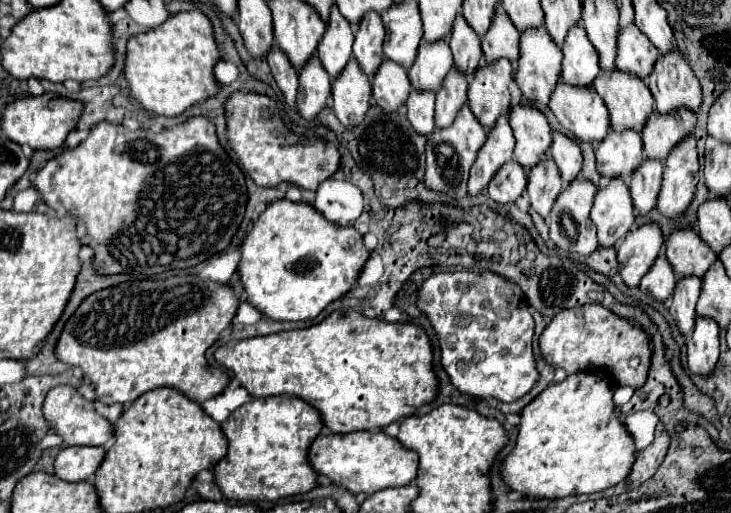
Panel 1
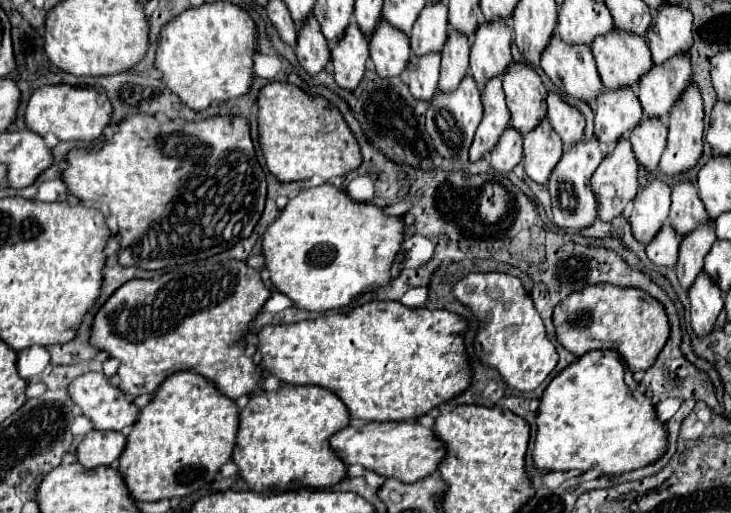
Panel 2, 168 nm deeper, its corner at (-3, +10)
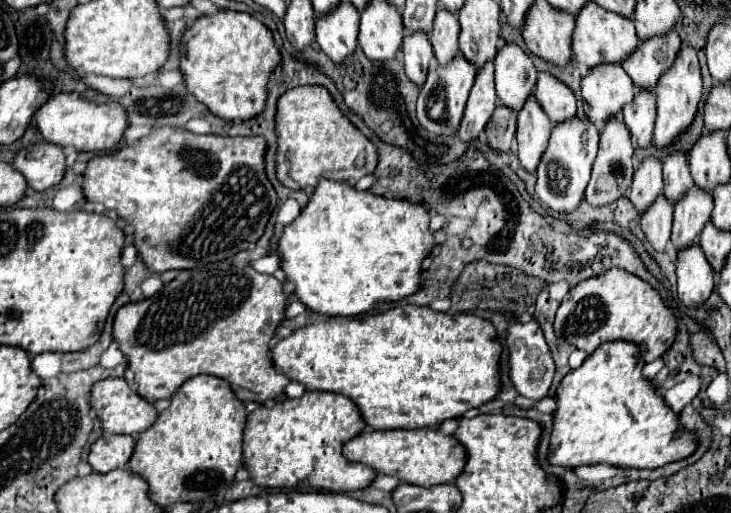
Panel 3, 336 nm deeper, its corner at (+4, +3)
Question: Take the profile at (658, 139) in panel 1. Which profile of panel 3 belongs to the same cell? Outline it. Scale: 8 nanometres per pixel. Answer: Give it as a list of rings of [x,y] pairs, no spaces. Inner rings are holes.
[[[676,31],[664,37],[652,37],[624,61],[624,71],[634,81],[636,89],[642,91],[656,91],[656,83],[660,75],[674,63],[676,55],[680,53],[682,41]]]

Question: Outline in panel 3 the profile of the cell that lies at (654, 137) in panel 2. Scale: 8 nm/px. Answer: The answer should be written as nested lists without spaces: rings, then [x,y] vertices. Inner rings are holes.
[[[636,91],[636,97],[622,111],[624,123],[630,131],[630,137],[640,149],[652,145],[654,125],[656,125],[656,97],[650,91]]]

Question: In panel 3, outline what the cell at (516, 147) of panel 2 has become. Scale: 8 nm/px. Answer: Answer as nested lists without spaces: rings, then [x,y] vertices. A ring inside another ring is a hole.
[[[498,105],[492,119],[486,125],[488,147],[494,153],[508,153],[512,149],[514,133],[516,133],[516,115],[514,115],[514,111]]]

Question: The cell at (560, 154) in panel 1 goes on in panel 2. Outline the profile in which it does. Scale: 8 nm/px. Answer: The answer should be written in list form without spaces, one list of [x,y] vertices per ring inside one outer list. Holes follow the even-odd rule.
[[[557,92],[547,94],[547,118],[555,132],[561,136],[563,144],[575,144],[575,140],[583,138],[583,128],[585,128],[585,116],[567,104]]]

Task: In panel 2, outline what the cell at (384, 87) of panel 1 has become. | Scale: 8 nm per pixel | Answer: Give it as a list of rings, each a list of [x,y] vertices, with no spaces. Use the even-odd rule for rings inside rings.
[[[385,18],[379,20],[375,32],[369,38],[371,60],[379,76],[399,76],[411,56],[409,38],[399,28],[393,28]]]

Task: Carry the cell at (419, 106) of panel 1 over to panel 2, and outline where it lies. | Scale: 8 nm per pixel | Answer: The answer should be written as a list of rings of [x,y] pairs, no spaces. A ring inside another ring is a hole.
[[[429,52],[425,56],[411,56],[411,60],[407,62],[407,84],[411,88],[413,96],[419,96],[419,100],[431,100],[431,96],[437,90],[437,82],[439,82],[439,60],[441,54],[439,52]]]

